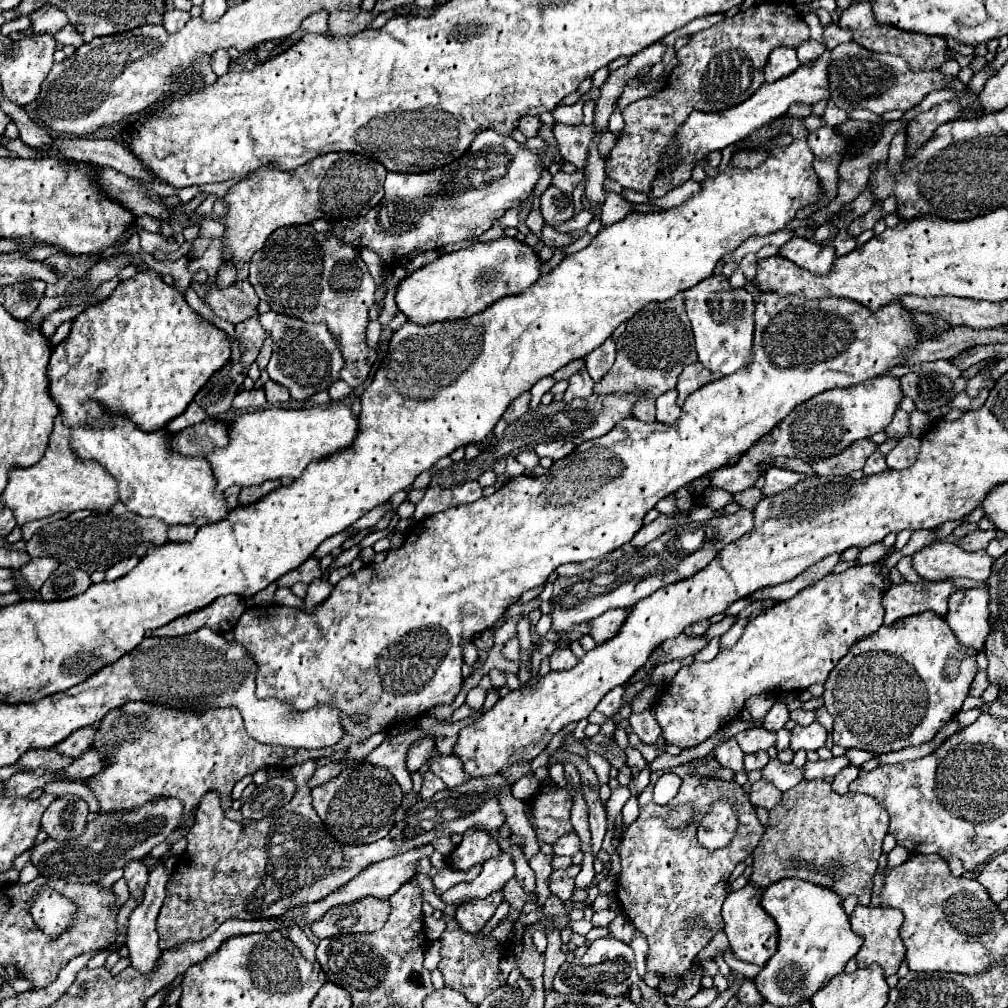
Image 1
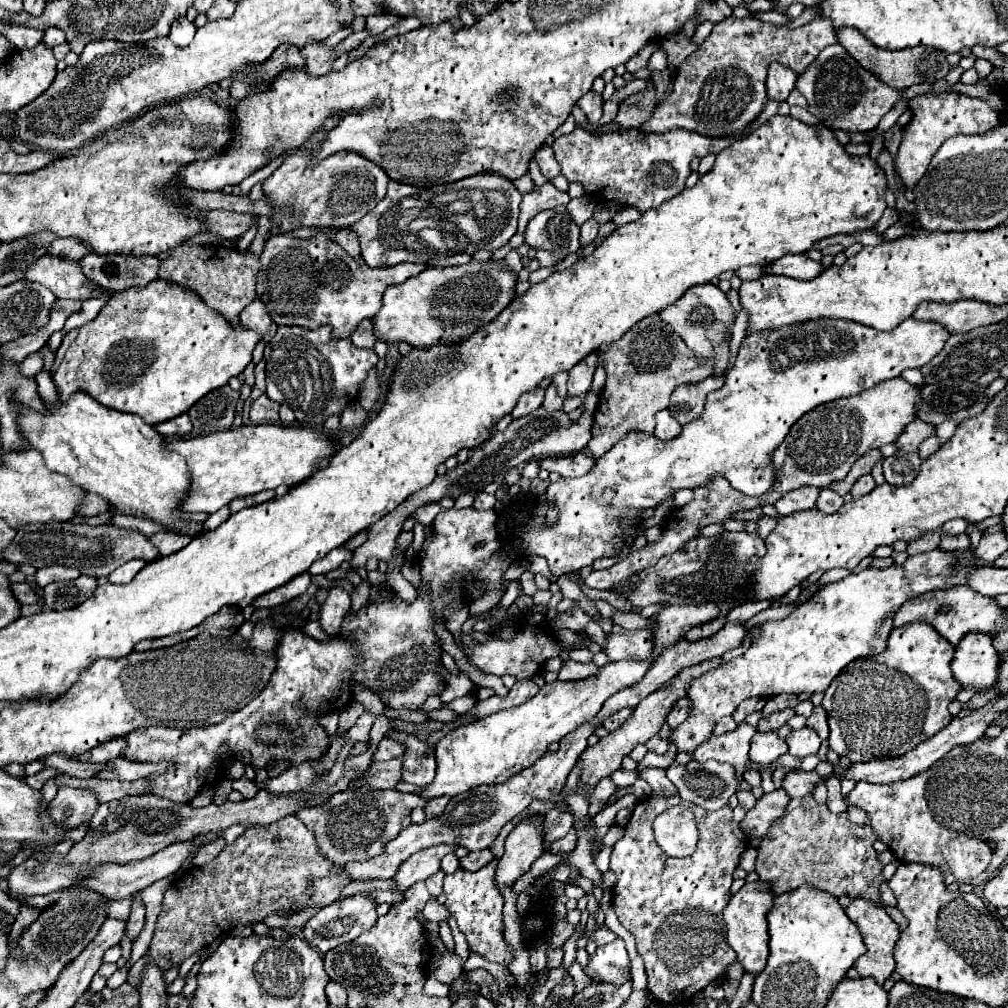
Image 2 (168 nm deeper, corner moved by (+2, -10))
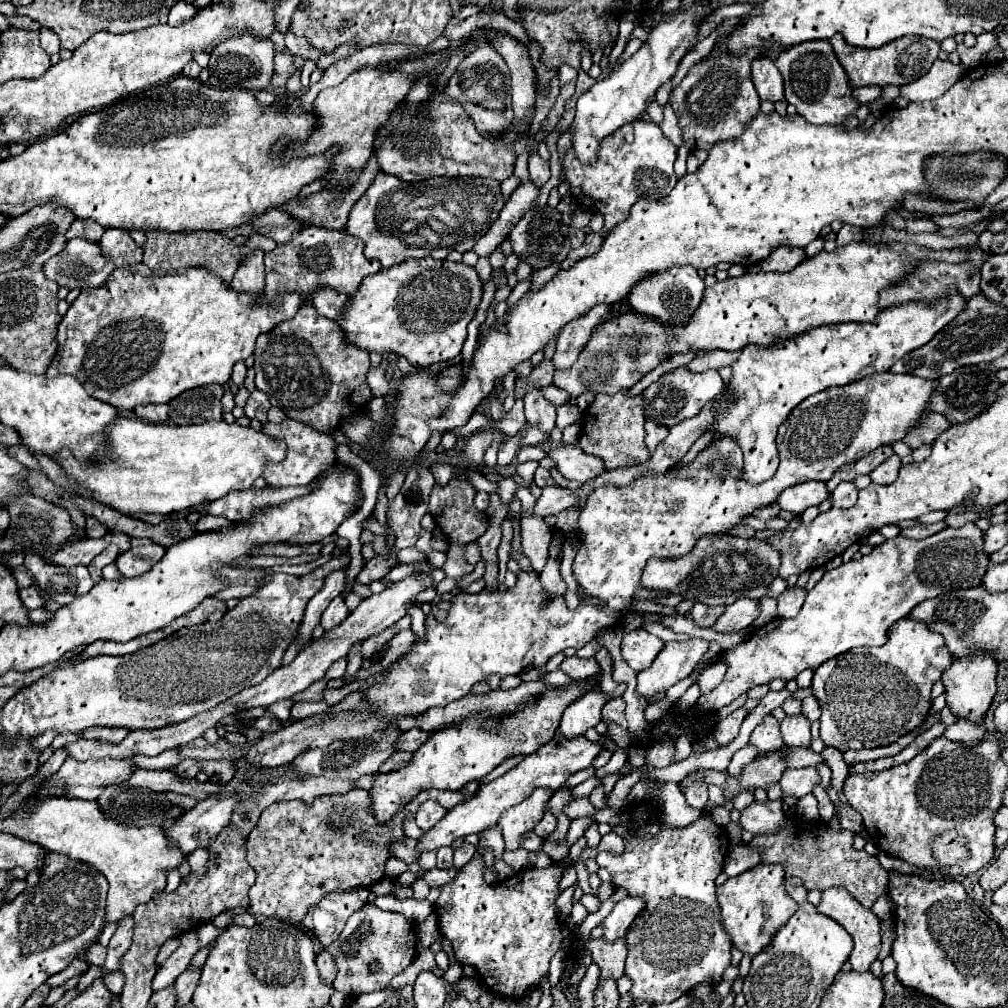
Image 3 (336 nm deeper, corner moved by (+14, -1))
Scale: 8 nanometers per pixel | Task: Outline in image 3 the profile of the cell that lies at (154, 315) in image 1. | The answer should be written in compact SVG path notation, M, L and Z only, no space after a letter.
M144 264L130 270L114 270L106 284L82 290L58 324L58 374L78 378L90 396L124 412L146 404L166 404L190 388L212 382L226 384L232 366L254 352L258 334L270 332L278 322L292 318L300 306L300 294L286 292L282 302L264 308L256 298L234 294L232 288L226 290L208 270L158 272Z

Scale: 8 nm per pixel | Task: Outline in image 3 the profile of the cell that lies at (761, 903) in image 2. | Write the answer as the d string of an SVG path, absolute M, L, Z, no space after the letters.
M760 864L740 876L728 878L722 886L718 886L716 896L722 910L722 924L732 946L750 956L756 956L762 948L766 948L776 930L796 912L796 902L784 890L784 870L778 864Z

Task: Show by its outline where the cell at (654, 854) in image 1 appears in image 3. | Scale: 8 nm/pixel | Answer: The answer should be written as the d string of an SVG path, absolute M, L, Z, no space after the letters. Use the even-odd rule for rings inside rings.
M632 804L626 812L628 820L618 824L626 828L624 852L618 856L612 852L598 852L596 862L612 874L612 884L616 888L624 888L630 896L638 896L646 902L644 910L632 922L630 930L624 936L628 944L626 976L634 982L630 990L632 998L636 1000L636 1004L674 1002L676 998L690 992L698 982L718 984L722 980L722 972L730 966L732 946L720 920L720 906L716 902L716 884L714 884L716 876L722 872L724 856L730 848L730 838L726 828L718 826L706 812L702 812L696 822L684 828L666 826L662 820L664 814L646 804ZM648 824L660 824L660 832L644 840L640 838L638 832Z

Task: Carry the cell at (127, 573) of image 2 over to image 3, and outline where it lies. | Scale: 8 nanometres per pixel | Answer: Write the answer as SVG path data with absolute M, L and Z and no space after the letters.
M158 544L138 546L138 548L126 550L126 554L120 554L114 564L122 576L138 576L138 574L150 570L150 566L154 566L162 558L164 552L166 552L166 548L162 548Z

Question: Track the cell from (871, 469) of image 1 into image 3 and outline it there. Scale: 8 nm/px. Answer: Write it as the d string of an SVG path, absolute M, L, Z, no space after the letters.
M842 482L834 492L832 492L832 506L834 508L850 508L854 506L858 498L858 488L854 482Z

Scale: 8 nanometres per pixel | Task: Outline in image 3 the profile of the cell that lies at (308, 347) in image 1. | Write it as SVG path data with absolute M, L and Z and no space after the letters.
M300 306L294 318L280 322L256 340L256 388L266 392L270 404L282 408L288 418L318 432L330 432L344 414L360 410L372 398L366 384L368 368L368 352L350 344L338 322L322 318L314 306Z

